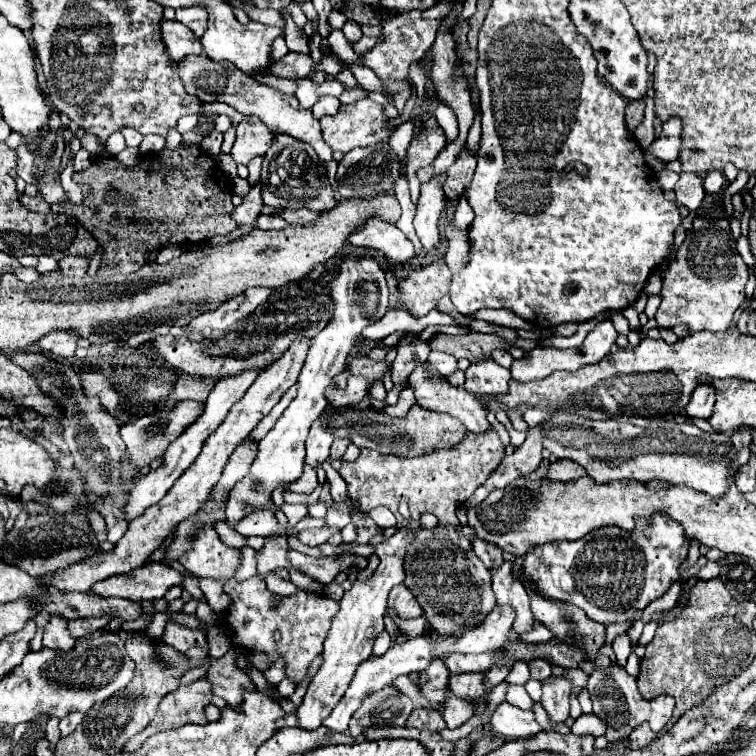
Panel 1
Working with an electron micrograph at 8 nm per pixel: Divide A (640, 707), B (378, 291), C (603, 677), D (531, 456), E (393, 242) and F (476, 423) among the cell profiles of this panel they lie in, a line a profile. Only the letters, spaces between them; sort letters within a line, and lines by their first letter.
A C
B
D
E
F

